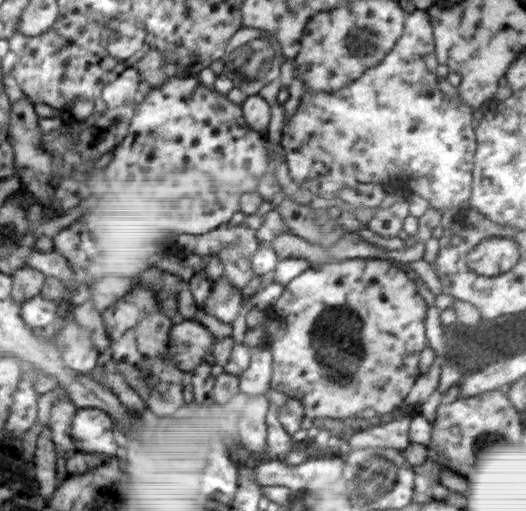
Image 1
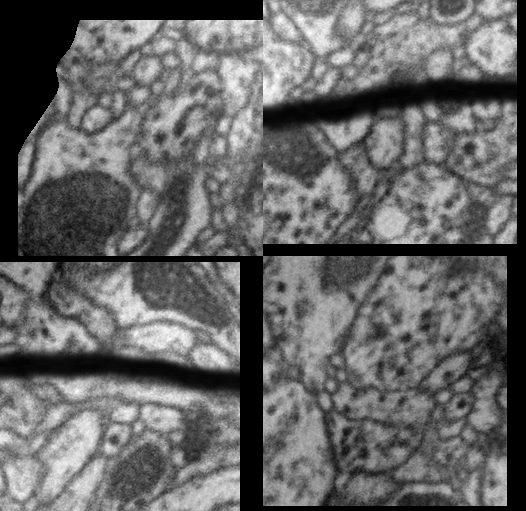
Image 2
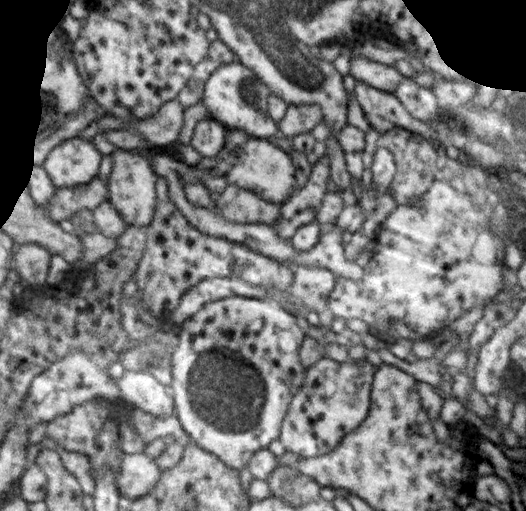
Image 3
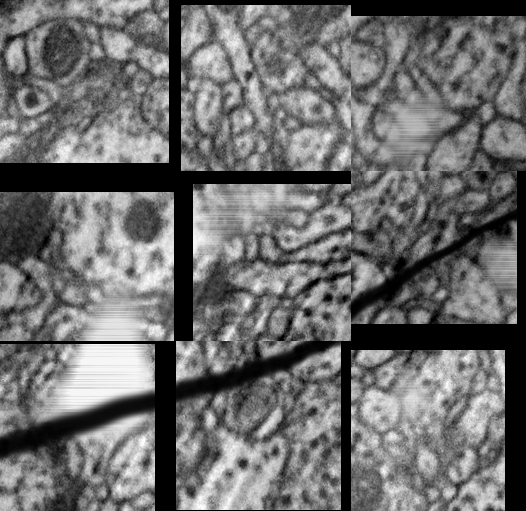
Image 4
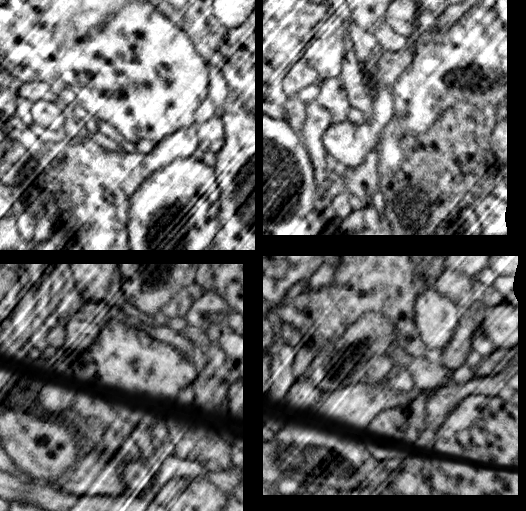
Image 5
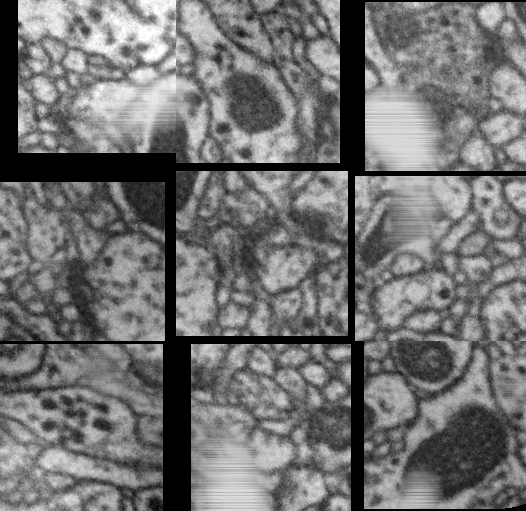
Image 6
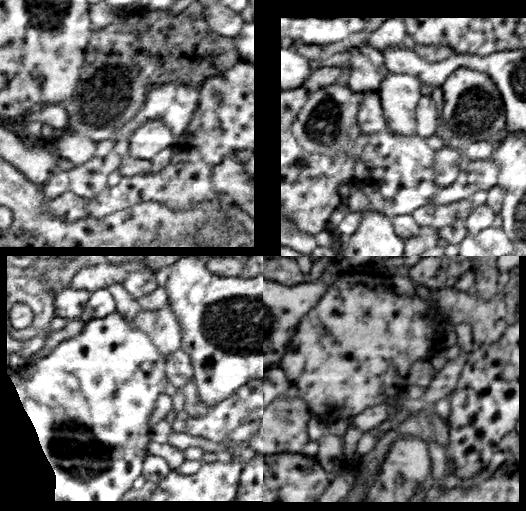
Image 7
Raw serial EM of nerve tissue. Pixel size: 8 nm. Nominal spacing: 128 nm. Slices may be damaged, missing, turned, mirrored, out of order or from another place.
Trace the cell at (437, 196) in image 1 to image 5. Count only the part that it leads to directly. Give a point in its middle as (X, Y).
(87, 190)

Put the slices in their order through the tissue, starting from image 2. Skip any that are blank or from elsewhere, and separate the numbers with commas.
2, 7, 6, 5, 3, 4, 1

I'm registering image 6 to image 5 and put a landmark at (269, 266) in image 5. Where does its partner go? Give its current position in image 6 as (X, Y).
(272, 177)

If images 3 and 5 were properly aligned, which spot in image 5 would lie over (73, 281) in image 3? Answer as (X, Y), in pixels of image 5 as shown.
(447, 222)

